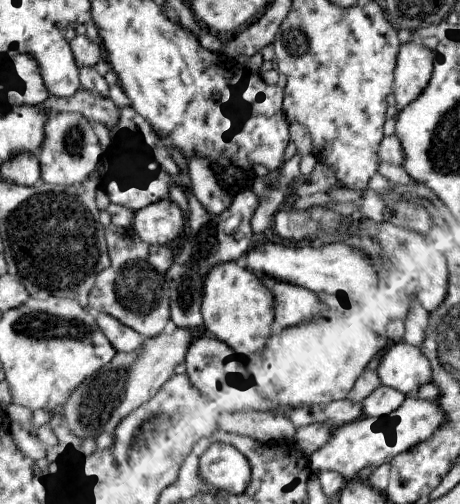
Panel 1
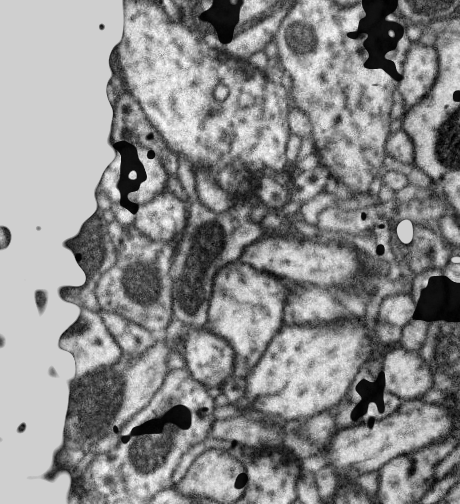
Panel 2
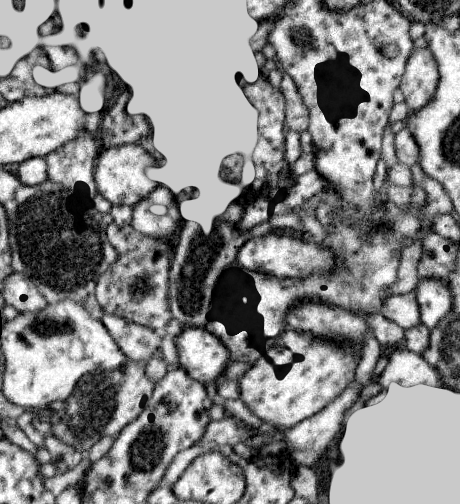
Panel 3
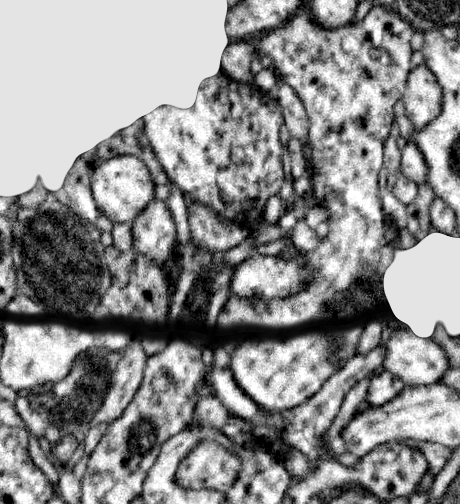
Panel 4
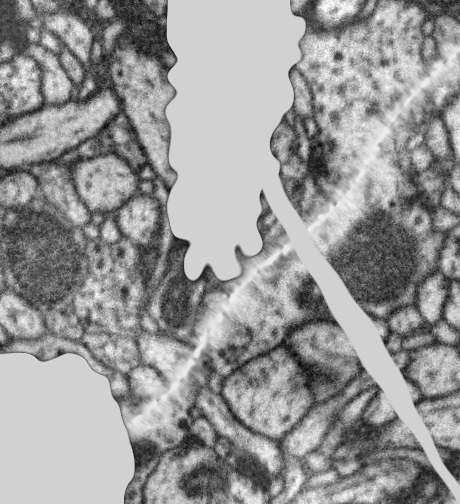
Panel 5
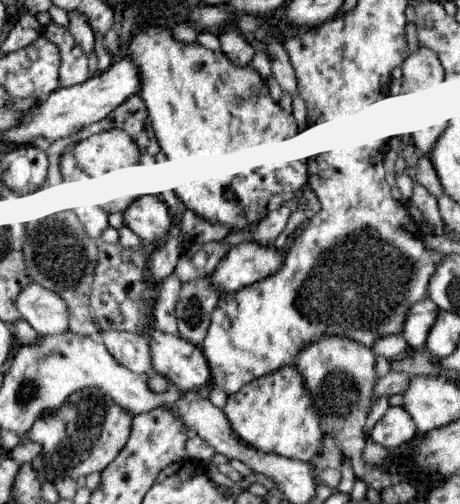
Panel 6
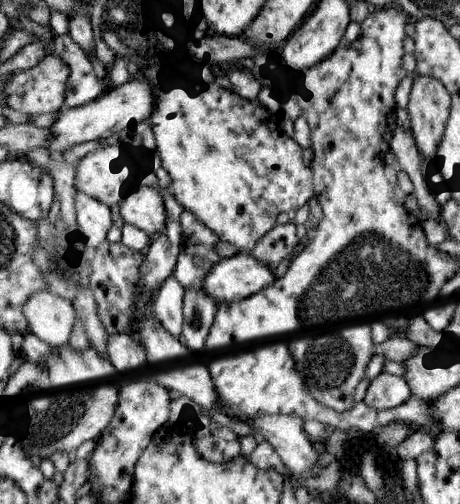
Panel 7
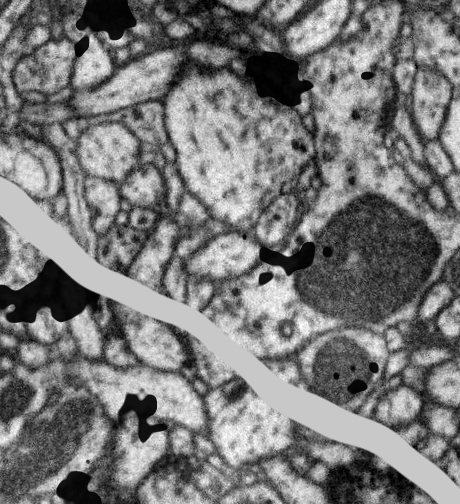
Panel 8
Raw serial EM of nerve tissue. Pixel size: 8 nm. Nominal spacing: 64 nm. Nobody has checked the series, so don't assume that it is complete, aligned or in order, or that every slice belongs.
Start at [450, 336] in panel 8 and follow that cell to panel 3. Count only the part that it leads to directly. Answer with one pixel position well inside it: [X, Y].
[433, 295]

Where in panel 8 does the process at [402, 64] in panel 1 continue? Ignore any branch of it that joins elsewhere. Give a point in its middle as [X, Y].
[431, 93]

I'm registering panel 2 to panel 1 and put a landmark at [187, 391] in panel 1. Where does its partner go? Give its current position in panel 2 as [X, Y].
[191, 386]

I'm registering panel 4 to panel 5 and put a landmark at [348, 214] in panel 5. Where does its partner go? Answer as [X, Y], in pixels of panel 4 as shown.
[336, 248]

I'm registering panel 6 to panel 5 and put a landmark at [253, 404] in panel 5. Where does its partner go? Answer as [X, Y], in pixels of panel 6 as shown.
[265, 421]

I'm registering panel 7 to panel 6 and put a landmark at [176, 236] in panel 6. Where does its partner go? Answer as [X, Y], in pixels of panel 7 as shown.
[176, 231]

